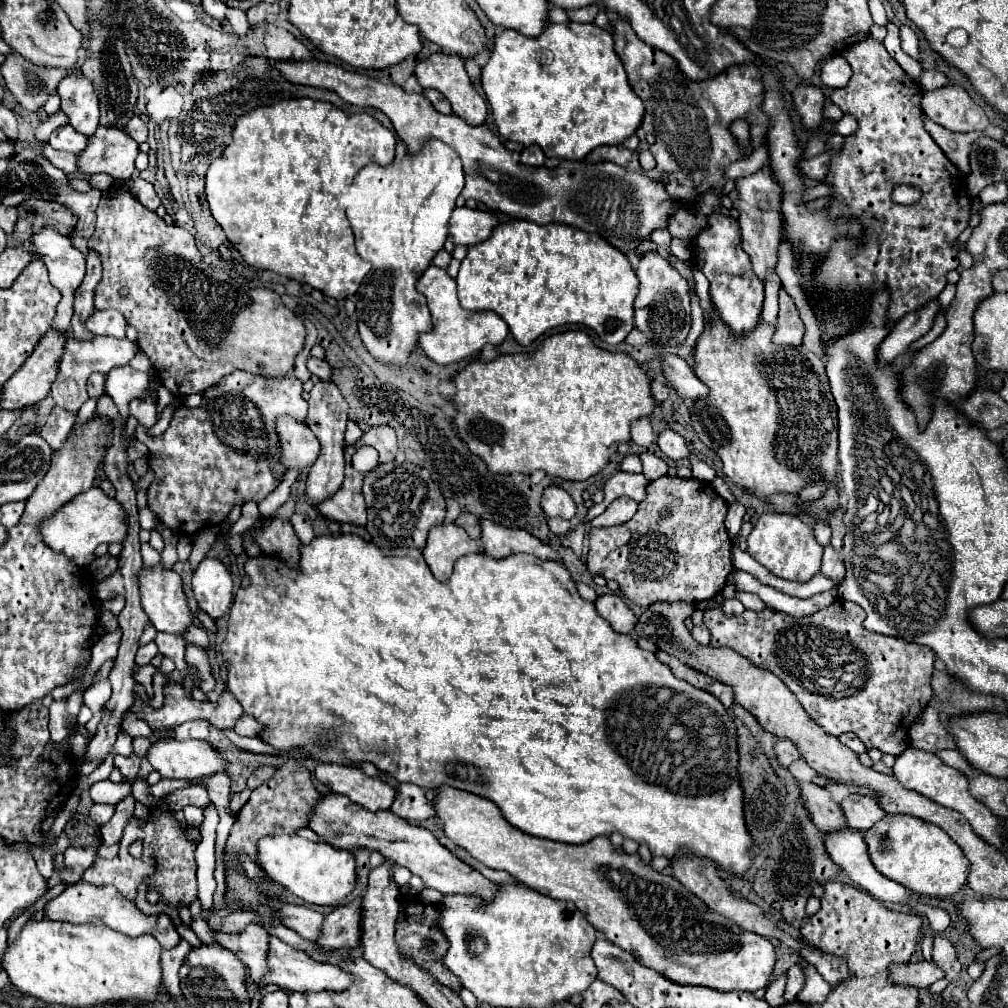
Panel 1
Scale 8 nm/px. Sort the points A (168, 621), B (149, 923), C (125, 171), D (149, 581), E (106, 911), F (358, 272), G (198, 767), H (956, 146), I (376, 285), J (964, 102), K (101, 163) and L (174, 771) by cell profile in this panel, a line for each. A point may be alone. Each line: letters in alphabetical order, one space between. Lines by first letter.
A D
B E
C K
F
G L
H
I
J

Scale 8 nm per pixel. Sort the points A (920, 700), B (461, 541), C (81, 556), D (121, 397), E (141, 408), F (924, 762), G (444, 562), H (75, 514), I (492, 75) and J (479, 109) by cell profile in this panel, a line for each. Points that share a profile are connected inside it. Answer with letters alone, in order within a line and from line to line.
A
B G
C H
D
E
F
I
J

